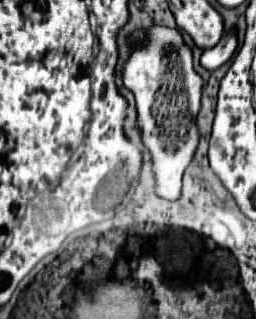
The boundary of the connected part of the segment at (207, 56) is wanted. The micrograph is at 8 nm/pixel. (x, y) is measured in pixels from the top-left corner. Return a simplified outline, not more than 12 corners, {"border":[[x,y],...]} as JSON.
{"border":[[236,35],[204,49],[200,65],[210,73],[234,55]]}

